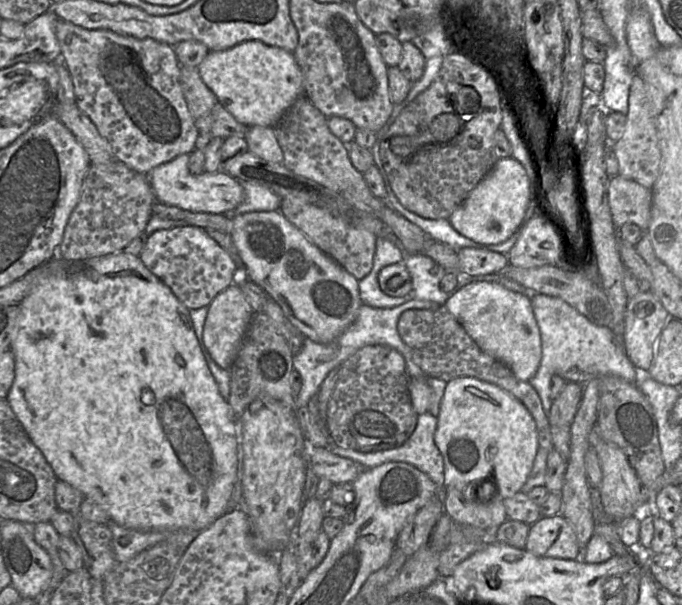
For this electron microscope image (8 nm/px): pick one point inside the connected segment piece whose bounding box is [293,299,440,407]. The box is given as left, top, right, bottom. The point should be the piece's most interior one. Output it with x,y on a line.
373,326

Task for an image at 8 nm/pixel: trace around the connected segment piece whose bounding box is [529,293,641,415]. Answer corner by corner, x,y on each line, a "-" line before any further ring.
531,293
533,313
540,330
542,356
536,374
529,380
549,415
553,400
550,397
550,382
557,374
568,381
586,383
590,377
617,376
636,383
641,373
627,357
621,340
609,327
597,326
564,300
539,293

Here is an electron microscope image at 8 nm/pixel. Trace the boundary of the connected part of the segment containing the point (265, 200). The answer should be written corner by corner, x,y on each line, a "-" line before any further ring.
239,181
244,190
242,203
231,212
226,212
228,218
248,212
269,212
279,211
282,198
268,188
250,183

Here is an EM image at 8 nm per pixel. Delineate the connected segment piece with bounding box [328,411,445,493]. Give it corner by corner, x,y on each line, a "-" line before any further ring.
429,411
418,416
418,421
415,430
408,438
408,440
401,446
383,451
376,452
358,452
352,449
344,449
330,443
331,452
343,457
349,458
364,467
364,469
373,468
388,462
405,462
418,468
424,472
436,485
438,491
445,489
445,475
444,475
444,461
441,452
437,448
434,435
437,429
437,417
432,415

